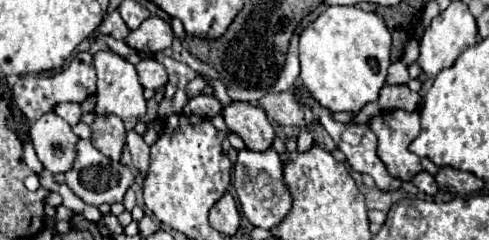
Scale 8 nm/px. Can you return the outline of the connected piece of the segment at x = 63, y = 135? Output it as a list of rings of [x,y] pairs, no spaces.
[[[56,113],[42,115],[30,127],[30,139],[38,159],[50,173],[66,173],[76,159],[76,143],[72,127]]]

